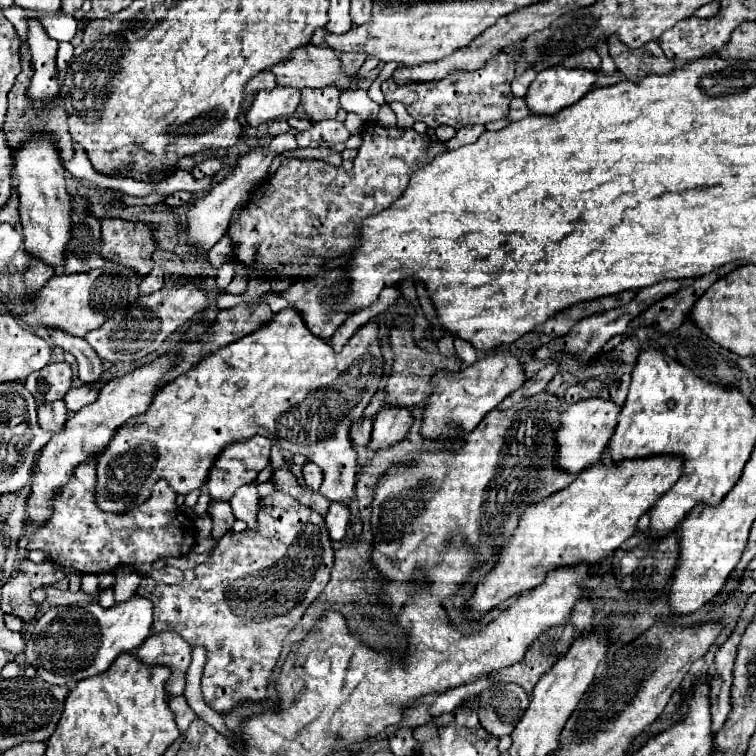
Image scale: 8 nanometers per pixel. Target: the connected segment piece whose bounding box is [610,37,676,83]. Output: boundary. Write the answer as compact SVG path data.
M616 37L610 39L610 57L614 59L618 71L626 75L628 81L638 83L638 79L654 73L654 75L666 75L676 69L676 63L666 59L660 45L656 41L632 51L624 47Z

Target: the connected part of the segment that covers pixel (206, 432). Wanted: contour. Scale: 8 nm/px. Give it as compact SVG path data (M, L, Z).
M284 309L274 315L272 323L204 357L188 373L162 387L156 393L152 407L140 415L140 427L156 431L156 463L160 463L164 479L178 495L188 495L206 483L208 471L224 447L254 435L264 435L268 439L286 441L290 453L302 453L316 463L324 471L318 493L332 503L344 503L344 507L352 509L356 507L356 453L348 439L348 431L356 421L362 421L362 411L380 385L382 363L378 327L374 323L364 325L340 353L334 353L328 341L316 339L308 331L298 311Z

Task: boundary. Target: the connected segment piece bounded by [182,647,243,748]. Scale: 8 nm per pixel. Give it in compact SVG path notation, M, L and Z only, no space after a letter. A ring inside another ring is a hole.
M200 647L194 649L194 651L192 651L192 663L190 663L188 671L186 671L186 687L184 687L184 693L182 693L182 695L186 695L186 701L188 701L190 709L192 709L202 721L206 721L208 725L212 725L218 733L222 733L222 735L226 735L226 737L233 735L235 740L234 745L237 748L241 748L243 745L241 740L224 725L222 715L214 713L214 711L204 703L204 695L202 695L202 691L200 691L200 677L202 677L204 663L206 663L204 649L200 649Z

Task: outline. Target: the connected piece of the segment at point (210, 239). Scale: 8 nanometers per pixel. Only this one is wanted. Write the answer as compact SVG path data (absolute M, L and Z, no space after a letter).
M296 129L288 131L288 133L280 133L278 137L272 139L270 145L266 147L256 147L248 153L244 153L240 159L238 159L238 165L234 167L234 171L230 171L220 183L216 183L204 197L198 197L194 201L194 205L188 209L186 213L186 245L190 245L190 253L200 257L204 253L208 253L222 237L224 233L228 231L230 227L230 217L234 213L236 207L242 207L244 203L248 203L248 199L252 197L252 191L256 191L256 187L266 179L266 175L270 173L270 165L272 161L286 153L286 151L294 151L298 149L296 145Z

